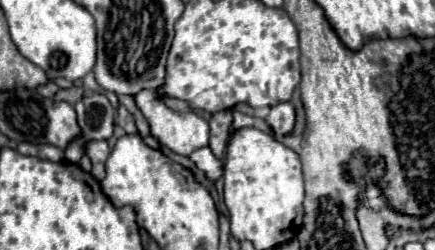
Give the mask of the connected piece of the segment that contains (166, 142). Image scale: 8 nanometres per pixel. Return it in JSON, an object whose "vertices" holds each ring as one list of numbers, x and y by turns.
{"vertices":[[138,93,136,105,150,125,150,135,174,153,190,155,208,145,208,121,194,113,178,113,166,107,158,93]]}

